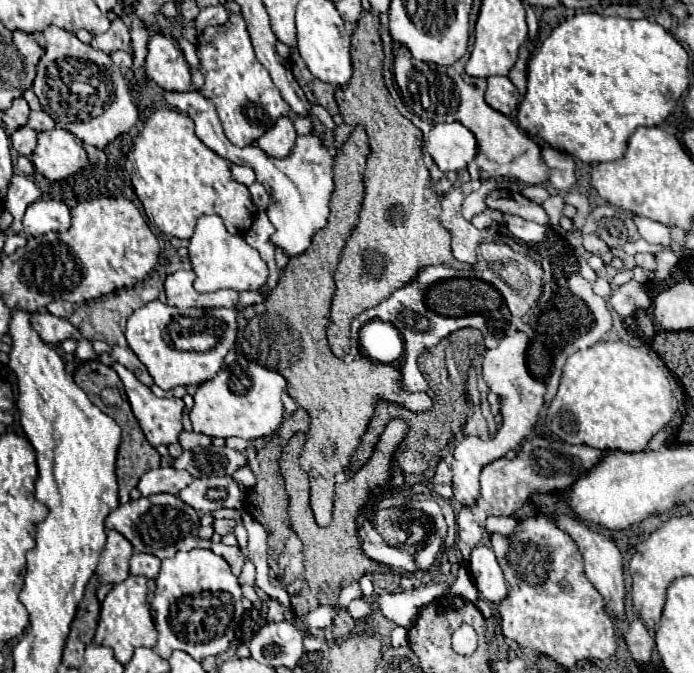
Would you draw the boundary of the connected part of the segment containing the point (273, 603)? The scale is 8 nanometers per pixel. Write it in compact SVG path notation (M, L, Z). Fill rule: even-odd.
M271 599L267 603L266 620L273 622L284 620L284 607L278 601Z

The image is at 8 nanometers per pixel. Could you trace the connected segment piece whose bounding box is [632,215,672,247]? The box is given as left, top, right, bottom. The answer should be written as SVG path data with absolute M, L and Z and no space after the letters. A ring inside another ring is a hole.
M632 215L638 231L640 231L640 237L644 237L648 243L654 243L654 245L662 245L662 247L670 247L672 245L672 237L670 237L670 229L662 223L656 223L652 219L646 219L646 217L640 217L640 215Z

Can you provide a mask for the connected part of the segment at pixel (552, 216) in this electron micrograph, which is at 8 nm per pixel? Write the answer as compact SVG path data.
M552 195L548 197L544 203L542 203L544 211L548 213L548 219L552 225L558 225L558 219L562 217L562 207L564 207L564 201L560 195Z

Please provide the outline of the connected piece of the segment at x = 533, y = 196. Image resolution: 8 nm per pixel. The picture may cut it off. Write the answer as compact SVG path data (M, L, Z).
M526 185L524 189L522 189L522 195L524 197L528 197L530 201L534 201L534 203L542 203L548 195L550 195L550 191L546 189L546 187L538 187L538 185Z

